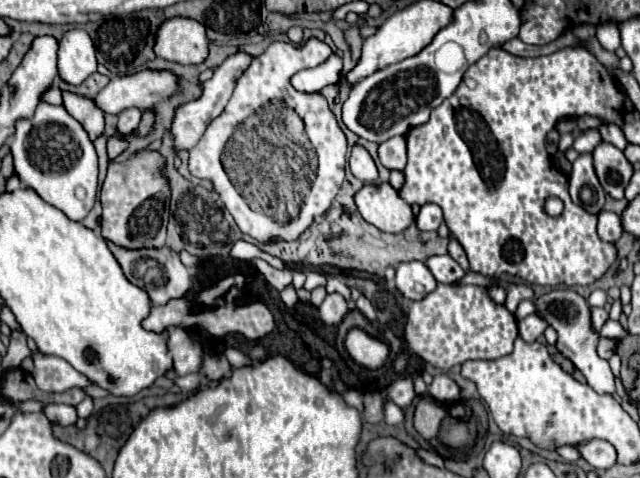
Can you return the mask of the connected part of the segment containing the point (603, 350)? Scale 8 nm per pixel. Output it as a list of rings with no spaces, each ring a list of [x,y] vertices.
[[[601,337],[598,342],[597,353],[603,359],[608,360],[616,349],[616,341]]]

